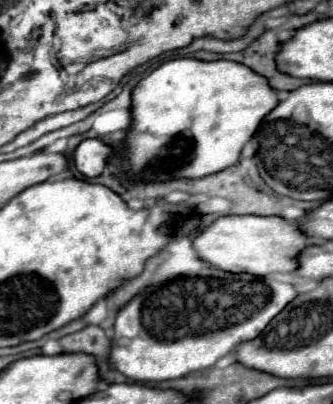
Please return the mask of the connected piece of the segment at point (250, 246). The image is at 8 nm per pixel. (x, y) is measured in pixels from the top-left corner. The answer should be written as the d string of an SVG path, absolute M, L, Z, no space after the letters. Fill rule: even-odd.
M225 215L215 219L211 225L201 229L193 239L193 249L205 263L229 271L229 273L251 273L251 275L269 275L269 273L291 273L291 255L305 247L311 239L303 239L295 231L295 223L283 221L281 217L257 217L257 215Z

